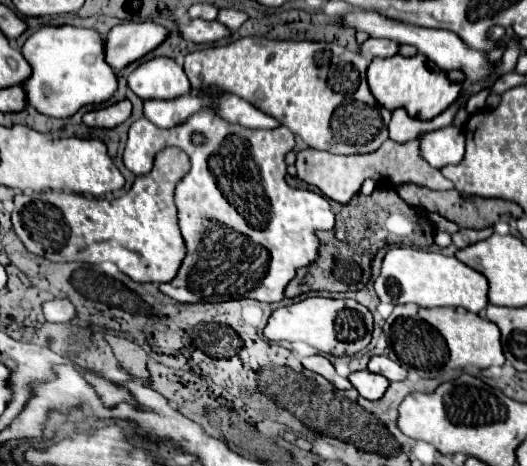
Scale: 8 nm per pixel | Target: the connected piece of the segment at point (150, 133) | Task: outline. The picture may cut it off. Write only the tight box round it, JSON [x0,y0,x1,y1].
[123,108,333,302]

